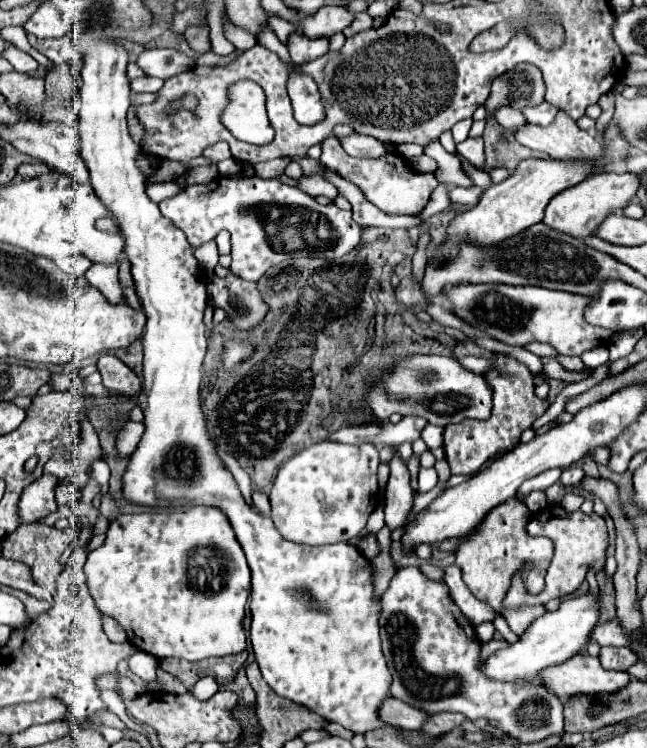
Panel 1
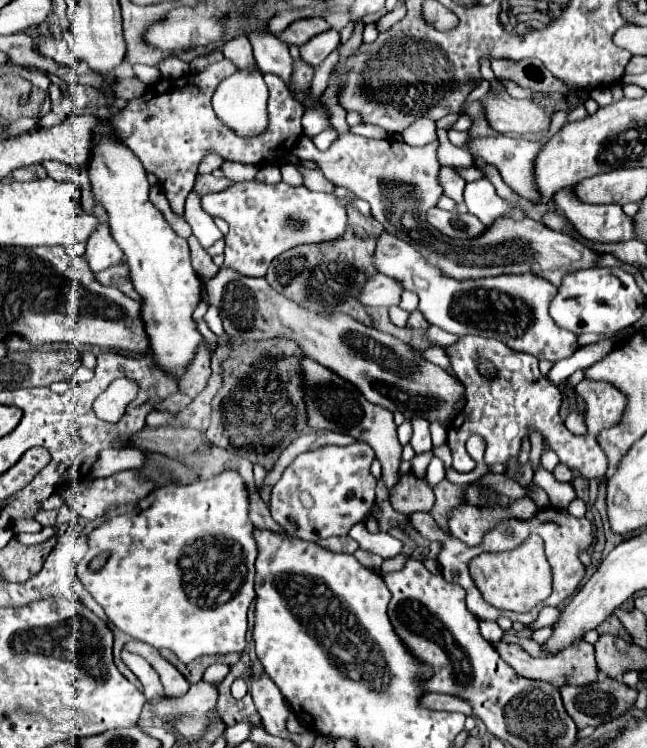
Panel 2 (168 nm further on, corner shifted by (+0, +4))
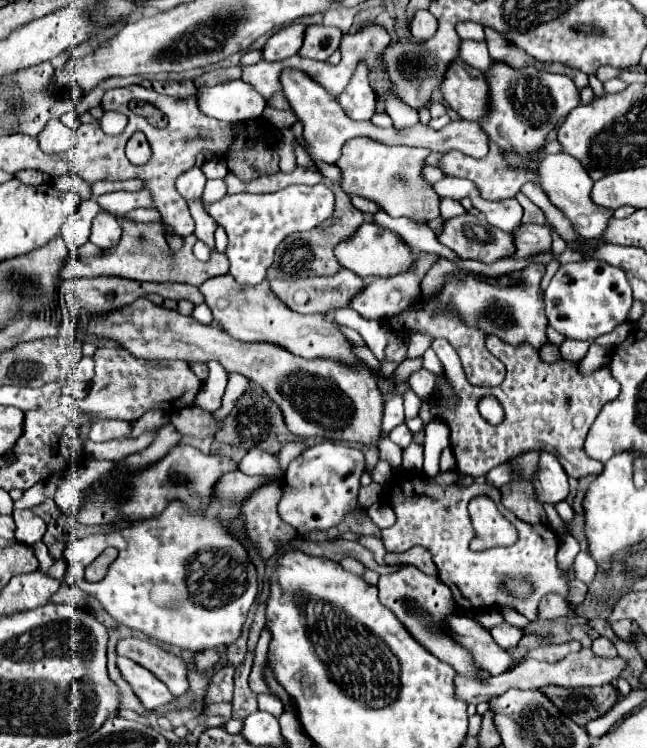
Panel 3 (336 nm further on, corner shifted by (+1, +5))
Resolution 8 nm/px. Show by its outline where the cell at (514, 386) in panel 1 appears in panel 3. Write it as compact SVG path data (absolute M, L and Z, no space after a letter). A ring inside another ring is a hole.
M486 337L486 347L506 367L506 379L498 387L470 385L454 347L444 339L436 339L432 343L432 349L444 365L444 375L458 395L458 407L454 411L442 409L438 401L432 402L434 417L448 423L450 427L450 447L458 463L458 471L464 475L482 477L496 465L502 465L516 455L526 451L542 451L552 453L564 471L574 479L600 475L604 465L584 453L584 439L602 407L620 393L620 385L614 377L608 375L608 367L582 377L574 363L542 363L538 351L530 345L512 347L498 337ZM486 395L496 397L504 409L504 421L498 425L490 425L478 411L478 403Z

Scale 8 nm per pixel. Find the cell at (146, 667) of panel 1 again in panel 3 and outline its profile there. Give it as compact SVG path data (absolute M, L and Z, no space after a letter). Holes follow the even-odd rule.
M118 657L118 669L122 671L124 679L132 685L134 693L140 697L140 701L146 709L156 709L156 707L168 705L176 699L168 691L168 687L162 681L158 681L156 675L152 675L148 669L138 665L136 661L132 661L128 657Z

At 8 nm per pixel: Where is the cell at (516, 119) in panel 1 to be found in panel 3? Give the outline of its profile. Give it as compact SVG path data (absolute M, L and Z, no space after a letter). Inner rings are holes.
M471 21L458 23L456 26L456 31L461 39L485 39L483 26Z

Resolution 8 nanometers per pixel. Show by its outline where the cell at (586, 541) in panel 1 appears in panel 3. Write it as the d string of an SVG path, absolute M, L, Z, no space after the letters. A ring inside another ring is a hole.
M402 473L390 485L390 507L396 513L396 523L392 527L388 527L388 529L382 529L382 539L384 539L386 549L400 553L400 551L408 551L414 545L426 547L432 553L432 559L434 559L434 563L438 567L438 577L452 589L454 601L456 601L456 605L460 609L482 609L482 607L494 607L494 605L496 605L496 609L512 607L518 613L522 613L528 621L534 623L534 621L538 621L538 603L540 603L542 597L546 597L548 593L558 593L564 599L568 597L568 577L566 577L566 571L560 569L560 565L556 561L556 553L558 553L558 545L560 545L558 533L550 525L542 525L542 523L540 525L532 525L532 523L520 521L512 511L508 511L500 503L500 491L496 487L478 485L478 483L470 485L470 487L458 487L458 485L440 487L440 485L428 485L426 477L422 477L422 475ZM474 495L490 495L496 501L500 513L514 523L514 527L518 529L520 539L512 547L492 547L492 549L486 549L486 551L480 551L480 553L474 553L474 551L468 549L470 539L476 535L474 527L472 527L472 521L470 521L470 513L468 513L468 503L470 503L470 499ZM504 573L512 573L516 577L530 579L532 585L534 585L532 597L528 597L528 599L516 599L516 597L508 595L502 589L502 577L496 577L496 575L504 575Z

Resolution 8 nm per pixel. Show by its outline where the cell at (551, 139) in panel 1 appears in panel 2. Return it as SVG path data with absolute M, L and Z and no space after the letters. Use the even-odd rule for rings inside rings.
M493 92L481 98L489 126L499 134L527 134L549 128L551 118L529 100L511 98L507 92Z

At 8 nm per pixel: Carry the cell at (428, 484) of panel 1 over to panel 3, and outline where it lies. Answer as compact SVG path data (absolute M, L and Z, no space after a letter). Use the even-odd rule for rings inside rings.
M434 419L424 431L424 473L440 473L440 453L448 445L450 429Z

